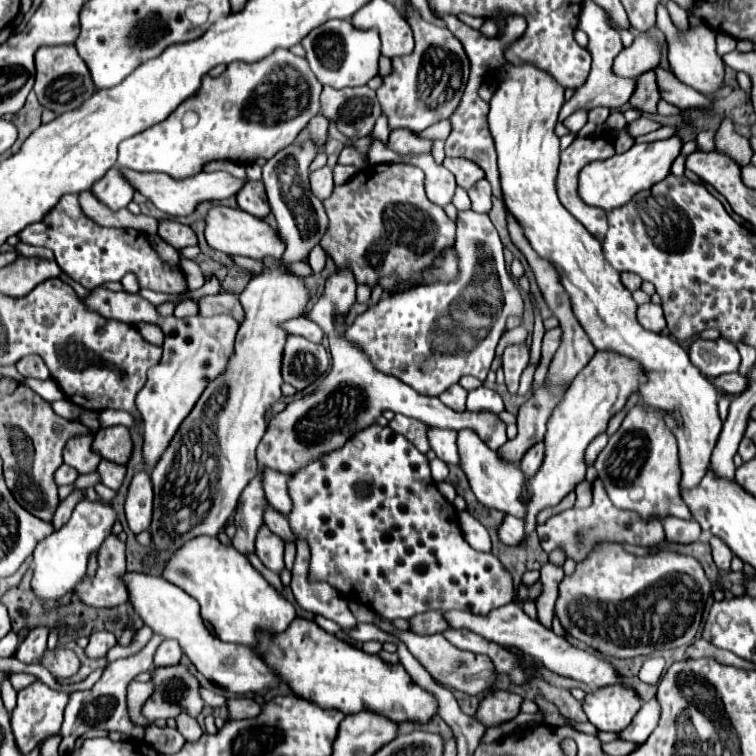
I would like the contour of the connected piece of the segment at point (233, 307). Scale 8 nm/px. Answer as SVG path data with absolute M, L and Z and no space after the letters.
M224 292L218 296L204 296L198 300L198 308L200 308L200 316L210 316L210 314L234 314L234 318L238 318L238 322L242 322L242 306L238 302L236 296Z

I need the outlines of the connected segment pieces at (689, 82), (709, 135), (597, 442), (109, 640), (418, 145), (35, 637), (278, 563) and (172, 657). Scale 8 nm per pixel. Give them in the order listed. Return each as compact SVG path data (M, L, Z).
M664 4L658 6L656 14L658 14L656 26L666 34L666 40L668 40L668 62L670 62L672 74L682 84L686 84L686 86L690 86L690 88L698 90L700 94L710 96L714 100L716 98L714 94L724 88L724 62L716 52L716 42L714 42L716 32L710 26L700 26L700 28L694 28L694 30L688 28L684 34L680 34L676 30L676 26L672 24L670 14L668 14Z
M714 130L701 131L696 138L698 149L705 152L713 151L715 149L715 135L716 131Z
M600 434L600 436L596 436L592 442L590 442L590 446L588 446L588 450L586 450L586 464L592 464L594 460L596 460L596 456L602 452L602 448L608 444L608 434Z
M100 630L100 632L94 632L90 636L90 642L86 646L86 654L90 658L100 658L104 656L112 646L116 644L116 636L112 632L106 632L106 630Z
M402 128L390 130L390 136L388 136L388 148L398 154L430 152L430 146L432 146L432 140L422 140L414 132L402 130Z
M36 626L28 632L28 636L24 638L24 642L20 644L16 658L30 664L34 662L34 658L40 658L46 650L46 640L48 640L48 628L46 626Z
M264 524L256 536L256 556L270 570L284 570L284 542Z
M164 640L160 644L160 648L156 650L154 656L154 666L172 666L176 662L180 662L182 658L182 648L176 640Z

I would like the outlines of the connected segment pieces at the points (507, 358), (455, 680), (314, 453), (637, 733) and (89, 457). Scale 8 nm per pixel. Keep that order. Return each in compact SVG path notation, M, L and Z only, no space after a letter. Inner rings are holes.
M526 342L506 346L502 358L504 358L504 366L502 368L504 368L508 392L516 394L518 384L520 384L520 376L522 376L524 368L528 368L528 364L530 364L530 346Z
M376 614L376 620L374 620L374 626L378 626L380 630L384 630L386 634L392 634L396 636L400 642L404 642L410 650L410 654L432 674L432 678L448 688L456 688L460 692L466 692L470 696L476 696L476 694L482 694L482 692L490 692L492 690L492 684L496 682L498 674L496 674L496 668L492 664L492 660L484 654L472 654L468 650L460 650L456 646L452 646L446 638L442 638L442 634L428 634L428 636L420 636L412 630L400 630L396 628L390 620L382 618Z
M336 270L328 282L322 298L314 304L312 312L306 314L326 332L330 340L330 354L332 354L332 370L322 380L322 384L310 392L308 396L290 402L280 414L276 414L268 430L258 446L258 464L278 470L286 476L294 476L302 466L324 458L326 454L342 448L354 434L366 430L368 426L376 424L376 418L382 416L384 410L392 410L396 414L412 416L422 422L430 422L434 428L448 428L448 430L464 430L472 428L478 430L478 436L492 448L498 450L506 438L506 424L498 420L496 414L488 412L454 412L444 406L438 398L426 398L416 390L410 390L402 380L384 374L374 368L372 360L366 352L346 338L346 316L356 302L356 282L350 270ZM336 316L342 316L342 330L336 324Z
M652 698L650 702L642 704L638 716L634 716L632 724L618 732L618 740L624 740L624 742L632 742L636 746L640 746L642 742L646 742L646 738L652 734L652 730L656 728L658 724L658 714L660 714L660 706L656 702L656 698Z
M92 434L74 438L74 442L70 442L70 446L66 446L64 450L64 464L72 466L78 474L94 472L100 462L100 458L90 450L90 442L92 442Z

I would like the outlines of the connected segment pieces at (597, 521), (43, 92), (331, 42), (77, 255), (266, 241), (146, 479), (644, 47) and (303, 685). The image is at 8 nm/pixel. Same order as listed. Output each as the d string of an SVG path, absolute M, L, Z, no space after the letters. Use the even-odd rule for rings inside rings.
M596 478L592 484L592 492L594 492L594 500L588 508L574 508L574 510L566 510L560 512L556 516L552 516L546 524L538 526L538 538L542 544L544 552L552 552L552 550L564 550L566 558L572 558L576 564L582 562L598 544L602 542L612 542L612 544L636 544L636 546L656 546L658 542L664 540L664 528L656 518L644 520L640 514L634 514L634 510L620 510L616 508L608 496L606 496L606 488L604 484Z
M74 44L66 46L42 46L36 52L36 84L34 92L38 96L38 102L44 108L54 110L56 114L64 114L68 110L78 108L90 94L94 94L94 84L88 72L88 66L80 58Z
M328 20L326 24L314 28L304 40L306 60L310 70L322 86L346 88L346 86L364 86L370 78L378 74L380 58L380 36L376 30L358 30L350 20Z
M78 194L62 196L54 210L50 210L50 214L46 214L42 222L26 226L22 232L18 232L18 238L24 244L44 246L52 250L62 272L66 272L72 280L80 282L88 290L98 288L104 282L118 282L126 274L134 274L140 288L150 288L164 294L188 292L186 274L178 266L164 262L158 256L146 232L134 228L104 228L96 224L82 212Z
M212 206L206 212L206 228L204 228L204 236L206 242L210 244L210 248L220 250L224 254L240 254L240 256L250 256L254 260L262 260L264 256L274 256L280 258L282 256L282 242L278 242L278 236L274 234L274 230L264 222L254 218L252 214L240 210L240 208L228 208L228 206Z
M136 472L128 486L124 510L134 534L144 532L152 520L152 482L148 472Z
M644 32L634 38L630 48L624 48L614 60L614 72L624 78L636 78L648 70L660 66L664 46L656 36Z
M296 618L294 626L290 626L290 630L286 630L286 634L282 634L282 638L274 638L274 642L270 642L270 646L256 646L260 650L260 654L266 654L266 662L270 662L270 666L274 666L274 670L278 670L278 674L282 674L282 678L286 678L286 684L302 698L316 702L322 708L334 708L340 710L344 714L356 714L356 712L374 712L380 714L396 724L400 722L418 722L418 724L428 724L436 714L438 714L438 700L432 692L420 688L410 674L406 674L404 666L398 664L388 664L384 662L378 654L366 654L360 648L354 648L352 644L324 632L318 624L304 620L304 618Z

